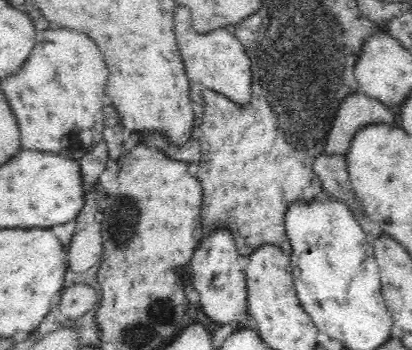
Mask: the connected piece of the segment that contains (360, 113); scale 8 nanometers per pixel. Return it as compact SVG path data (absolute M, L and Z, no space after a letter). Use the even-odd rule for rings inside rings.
M356 91L340 104L331 130L328 132L324 153L342 154L348 151L354 134L368 124L396 125L394 113L380 100Z

